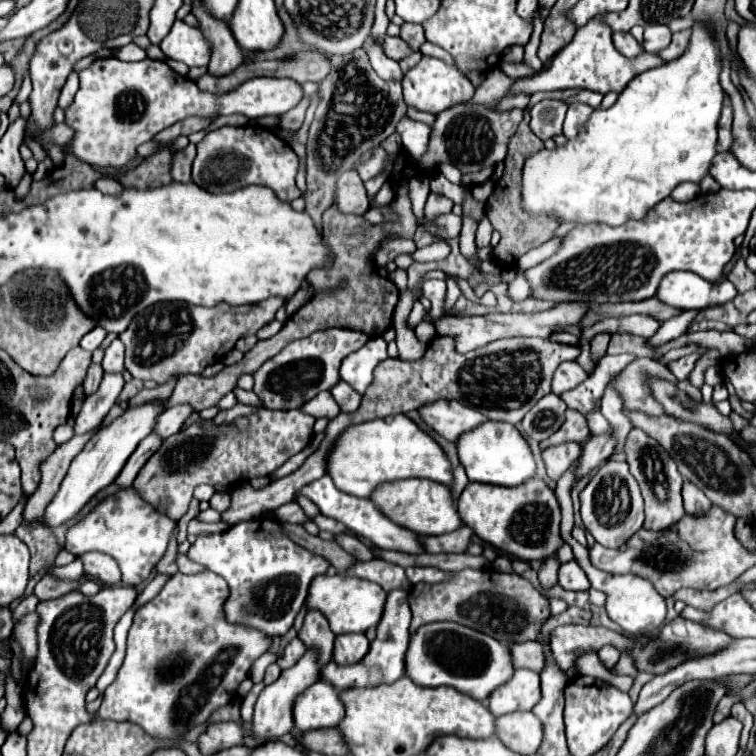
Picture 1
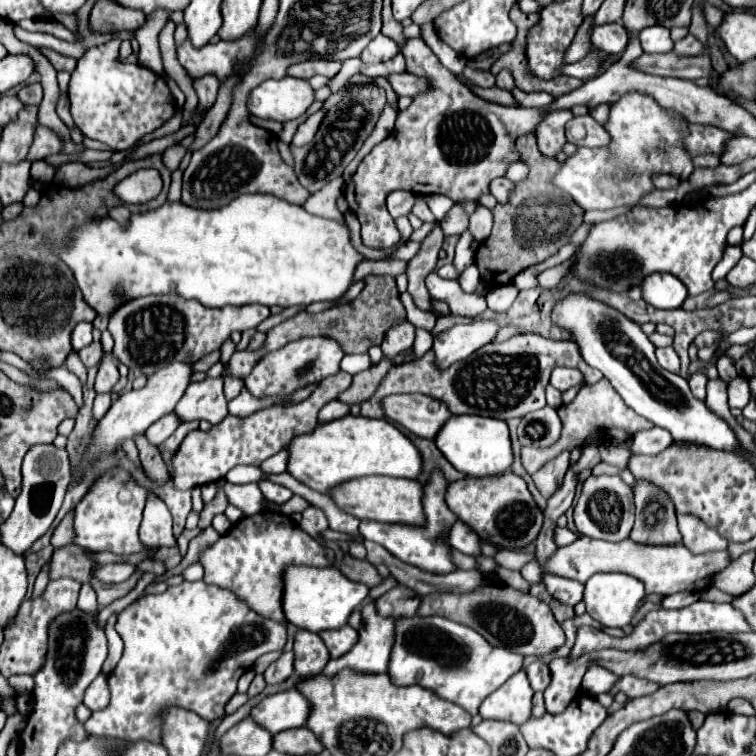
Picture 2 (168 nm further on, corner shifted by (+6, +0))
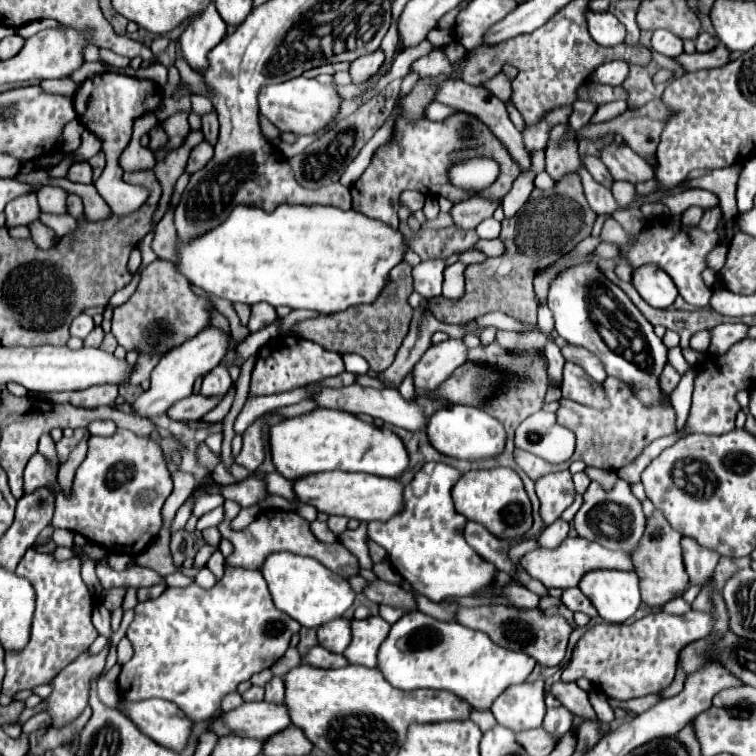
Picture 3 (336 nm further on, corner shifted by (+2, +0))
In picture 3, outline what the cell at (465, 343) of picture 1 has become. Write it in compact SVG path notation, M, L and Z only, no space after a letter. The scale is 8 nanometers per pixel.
M448 339L432 345L412 369L414 389L434 391L440 387L454 373L454 369L464 363L466 353L468 349L464 347L462 339Z

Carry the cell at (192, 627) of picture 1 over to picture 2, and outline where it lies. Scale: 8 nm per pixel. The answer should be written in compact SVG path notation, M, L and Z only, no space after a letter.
M184 581L168 587L160 595L144 595L128 605L116 623L116 631L124 641L124 655L108 677L110 703L102 711L94 711L84 729L88 735L110 735L126 741L160 743L160 713L168 707L196 709L196 713L224 713L226 703L236 693L236 683L252 663L268 653L282 651L286 643L286 623L276 623L256 615L246 603L238 601L228 589L206 585L204 581Z

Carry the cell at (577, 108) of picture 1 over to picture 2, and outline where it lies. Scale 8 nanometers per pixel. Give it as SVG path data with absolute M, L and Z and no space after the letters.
M582 115L582 117L572 117L566 123L566 139L578 147L580 145L600 147L608 143L608 133L590 115Z

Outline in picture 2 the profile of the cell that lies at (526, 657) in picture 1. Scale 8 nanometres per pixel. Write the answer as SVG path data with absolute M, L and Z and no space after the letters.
M536 659L532 661L528 667L526 667L526 675L528 675L528 681L532 685L534 691L544 691L550 683L550 671L548 671L548 665L542 661L542 659Z

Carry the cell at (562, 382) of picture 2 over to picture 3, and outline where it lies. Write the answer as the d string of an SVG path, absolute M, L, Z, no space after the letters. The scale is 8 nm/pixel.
M566 361L562 397L588 407L600 407L604 403L604 389L600 383L592 381L590 375L580 365Z

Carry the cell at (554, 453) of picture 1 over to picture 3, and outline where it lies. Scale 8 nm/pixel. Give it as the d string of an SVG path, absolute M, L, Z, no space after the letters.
M570 471L550 473L536 481L536 495L540 499L540 517L544 525L554 523L562 511L574 501L574 485Z

